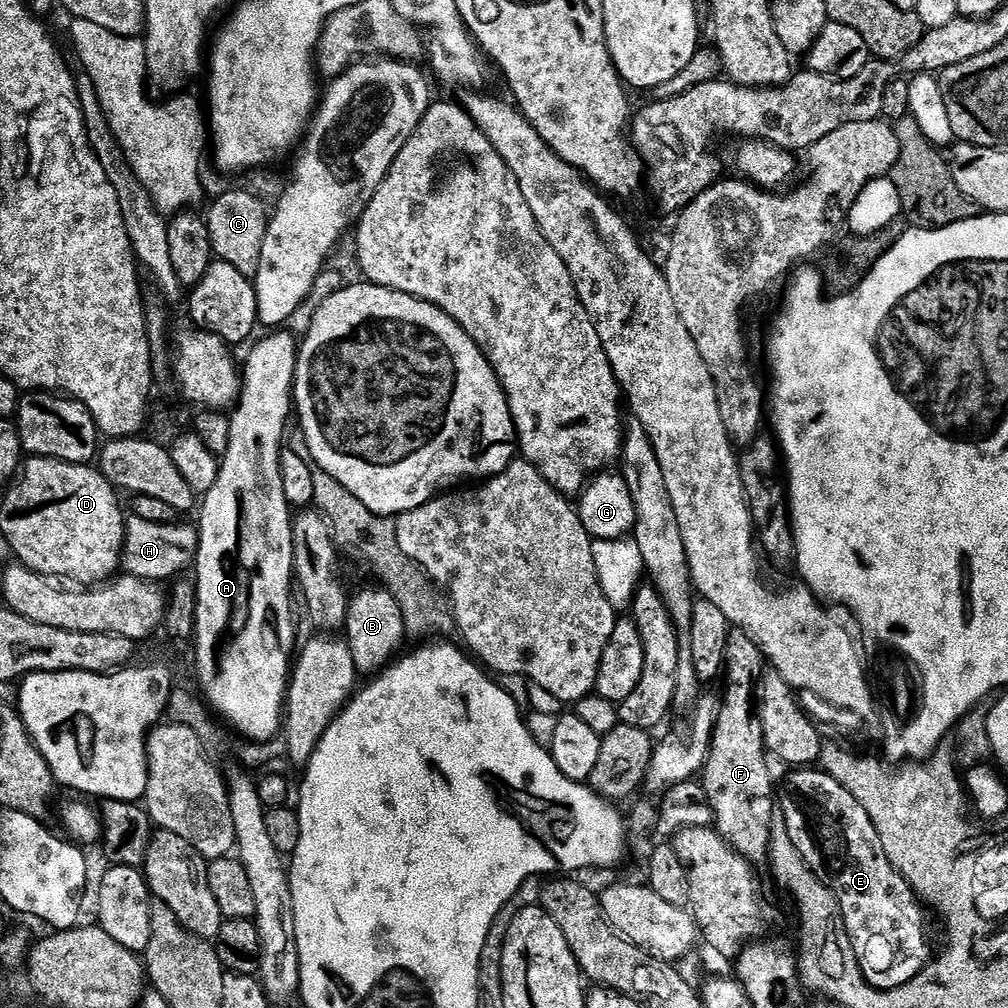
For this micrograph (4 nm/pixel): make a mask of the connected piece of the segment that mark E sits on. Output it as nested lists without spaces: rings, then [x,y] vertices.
[[[804,766],[792,770],[784,789],[778,792],[778,810],[782,817],[785,833],[794,842],[798,854],[806,858],[806,866],[814,874],[818,874],[820,882],[830,888],[838,898],[844,929],[848,932],[850,942],[854,946],[854,954],[864,971],[864,977],[870,986],[889,992],[892,988],[910,982],[933,959],[932,948],[928,945],[928,916],[925,905],[916,891],[906,882],[906,878],[897,870],[890,858],[886,858],[886,850],[882,850],[882,838],[878,838],[878,830],[874,830],[874,822],[870,822],[870,814],[862,810],[862,802],[842,786],[828,772],[816,766]]]

